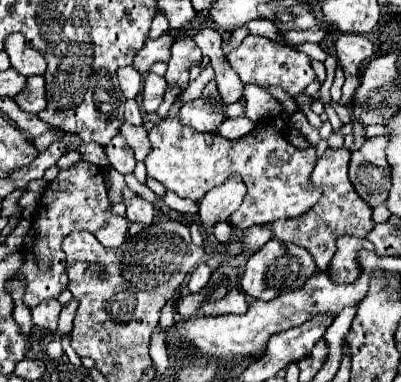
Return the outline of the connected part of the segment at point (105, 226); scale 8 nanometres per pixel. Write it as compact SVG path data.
M78 162L68 170L60 170L58 178L48 184L46 192L38 202L36 216L32 220L30 232L24 236L24 262L16 272L18 278L24 278L24 304L28 308L38 306L42 300L58 298L62 288L68 284L66 276L66 258L62 252L62 238L74 230L92 232L104 246L120 246L128 234L128 220L114 216L110 212L110 200L106 190L106 180L102 168L90 162Z

